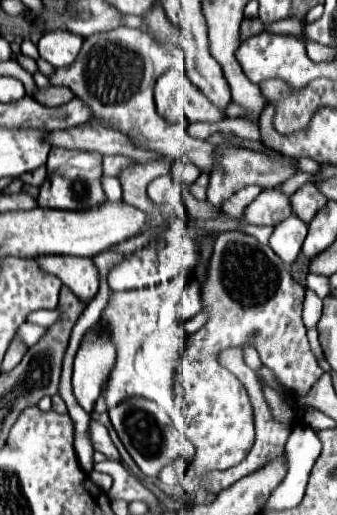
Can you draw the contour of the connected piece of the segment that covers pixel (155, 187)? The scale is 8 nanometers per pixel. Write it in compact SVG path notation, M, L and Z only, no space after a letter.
M164 175L164 177L154 179L154 181L148 185L148 195L150 195L150 199L152 199L154 203L158 203L158 205L166 203L166 189L168 189L168 185L172 185L172 177L170 177L170 175Z

